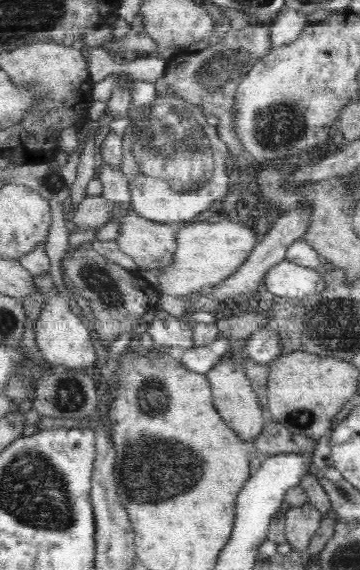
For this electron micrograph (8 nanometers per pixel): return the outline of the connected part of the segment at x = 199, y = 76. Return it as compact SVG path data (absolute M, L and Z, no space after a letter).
M265 22L258 23L254 26L248 26L243 30L231 29L226 37L222 40L213 42L204 50L195 51L182 57L170 58L167 61L166 72L162 75L162 78L154 82L158 97L177 96L178 98L186 100L189 104L200 106L207 116L216 116L219 120L216 126L218 136L226 143L234 161L241 166L251 167L251 156L244 151L242 141L238 139L238 135L236 135L236 131L234 131L234 127L232 127L232 124L234 124L234 116L236 116L237 113L235 110L235 93L254 64L272 49L272 42L269 34L270 28L270 24Z

